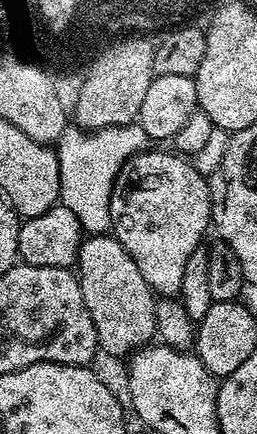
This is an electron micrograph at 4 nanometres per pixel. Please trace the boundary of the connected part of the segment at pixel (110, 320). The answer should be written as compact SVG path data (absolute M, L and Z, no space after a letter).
M89 235L81 243L75 267L78 269L82 298L86 298L86 310L90 310L90 318L94 318L94 330L98 334L100 350L124 358L145 347L156 336L154 310L157 297L146 278L138 274L134 258L126 254L115 236Z

